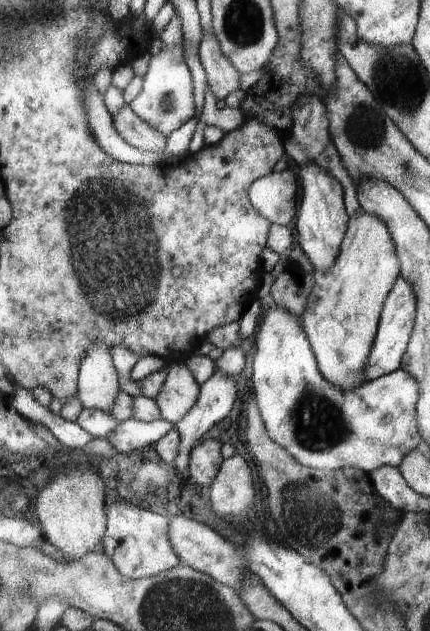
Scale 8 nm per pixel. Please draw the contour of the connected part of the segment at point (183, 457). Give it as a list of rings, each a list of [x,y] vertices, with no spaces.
[[[224,372],[222,374],[218,374],[218,376],[214,375],[210,380],[202,385],[202,394],[198,404],[190,410],[188,416],[182,420],[182,422],[177,423],[177,429],[182,434],[182,446],[180,446],[178,460],[170,469],[170,471],[174,471],[175,469],[178,471],[180,475],[180,488],[182,492],[187,493],[190,490],[190,464],[192,464],[192,452],[194,449],[204,441],[204,436],[214,428],[214,426],[218,426],[222,420],[226,420],[230,414],[232,414],[232,410],[234,410],[234,406],[236,406],[236,402],[238,402],[238,394],[240,394],[240,388],[238,388],[238,382],[232,380],[232,378],[226,378],[224,376]]]

